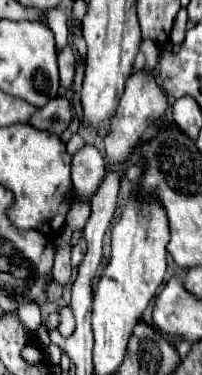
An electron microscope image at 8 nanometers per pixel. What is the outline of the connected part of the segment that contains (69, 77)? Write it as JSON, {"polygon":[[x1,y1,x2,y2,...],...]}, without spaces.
{"polygon":[[66,45,58,53,58,67,60,67,60,85,70,87,74,81,74,71,76,71,76,55,72,51,72,45]]}

